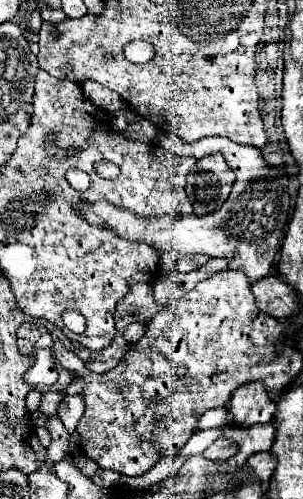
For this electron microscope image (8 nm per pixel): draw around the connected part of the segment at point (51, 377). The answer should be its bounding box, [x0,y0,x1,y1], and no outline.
[25,350,57,386]

